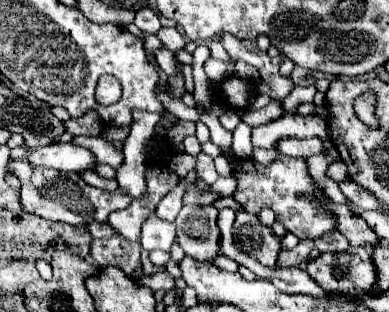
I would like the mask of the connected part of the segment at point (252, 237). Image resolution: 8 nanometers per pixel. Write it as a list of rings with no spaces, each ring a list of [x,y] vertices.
[[[239,213],[233,227],[235,245],[247,255],[255,257],[265,267],[275,267],[277,255],[281,251],[281,241],[271,227],[263,225],[253,213]]]

